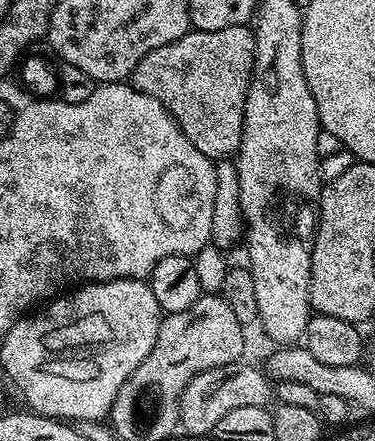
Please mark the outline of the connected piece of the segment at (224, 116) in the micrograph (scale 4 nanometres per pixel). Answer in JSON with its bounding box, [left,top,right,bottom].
[130,25,255,159]

